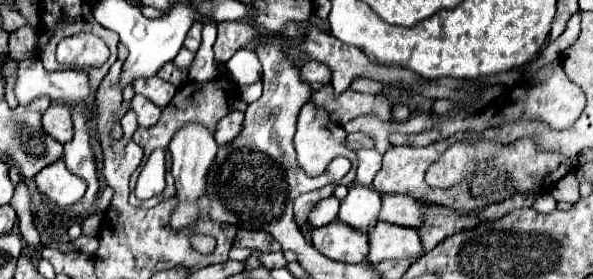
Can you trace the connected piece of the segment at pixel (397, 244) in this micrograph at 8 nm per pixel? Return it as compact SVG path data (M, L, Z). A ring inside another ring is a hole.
M377 222L369 230L369 242L371 242L371 250L367 256L369 262L419 258L423 254L423 242L417 228Z

